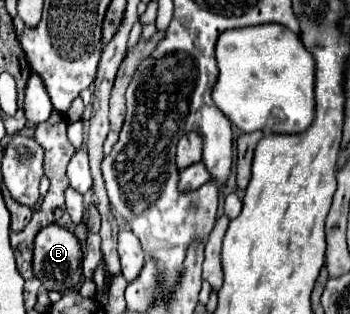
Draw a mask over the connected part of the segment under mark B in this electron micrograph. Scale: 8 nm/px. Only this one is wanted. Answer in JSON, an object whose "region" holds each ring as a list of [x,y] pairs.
{"region":[[[53,223],[43,227],[37,237],[35,237],[35,253],[33,253],[33,273],[35,277],[41,281],[41,285],[47,291],[69,291],[73,287],[77,287],[77,283],[81,281],[81,245],[79,239],[65,227]]]}

